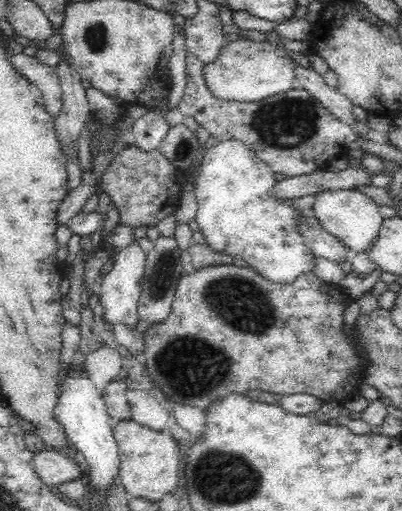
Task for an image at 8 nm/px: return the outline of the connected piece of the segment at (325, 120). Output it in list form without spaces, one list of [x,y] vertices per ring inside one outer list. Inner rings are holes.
[[[186,52],[185,61],[187,85],[179,112],[184,117],[194,118],[209,136],[217,138],[219,142],[234,139],[244,143],[274,172],[297,177],[325,170],[331,159],[344,157],[357,139],[356,133],[344,121],[334,117],[304,88],[297,86],[288,92],[248,104],[217,100],[204,81],[203,62],[190,52]]]

